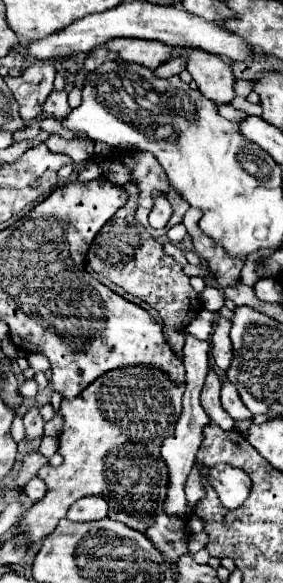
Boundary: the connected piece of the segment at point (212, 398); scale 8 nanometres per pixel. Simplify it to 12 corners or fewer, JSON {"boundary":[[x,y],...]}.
{"boundary":[[208,373],[202,387],[202,407],[224,431],[234,421],[220,405],[220,379]]}

